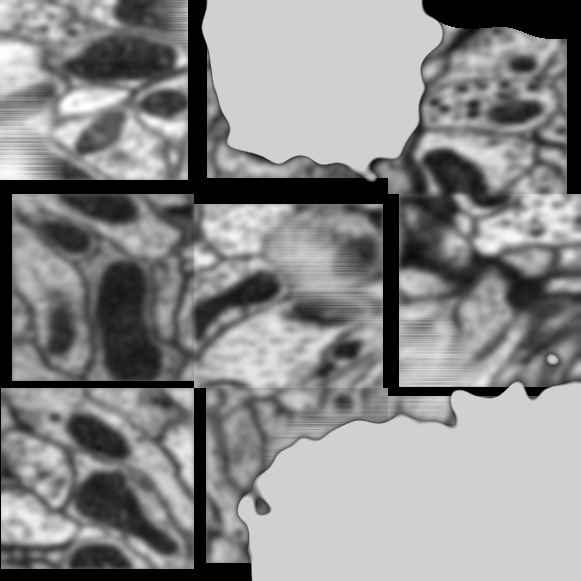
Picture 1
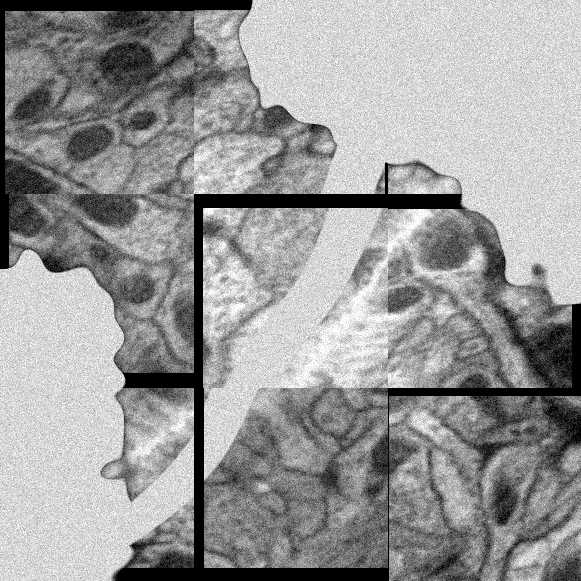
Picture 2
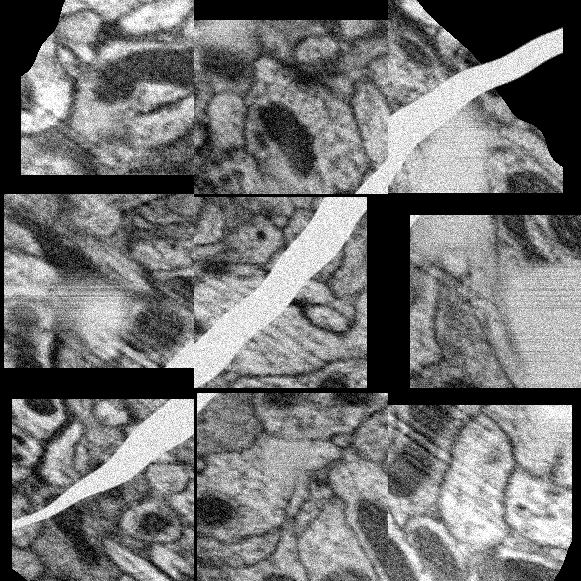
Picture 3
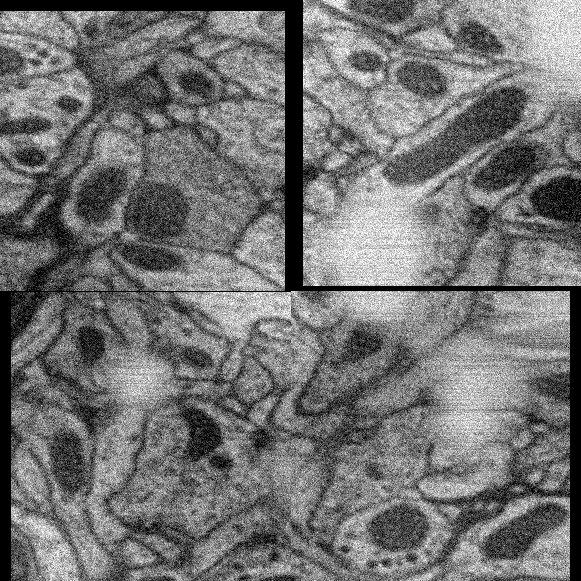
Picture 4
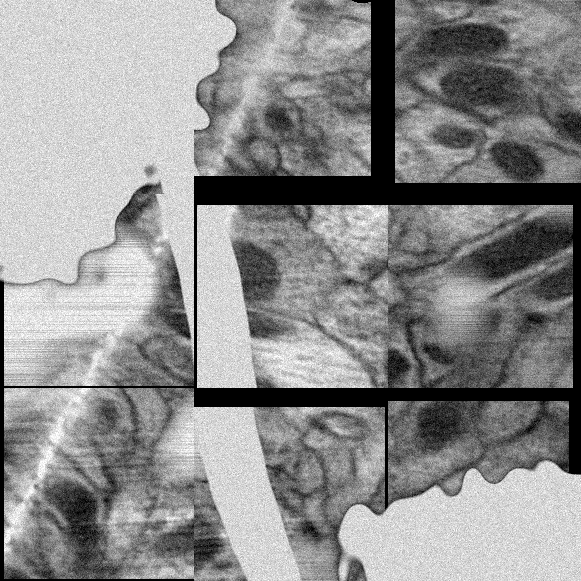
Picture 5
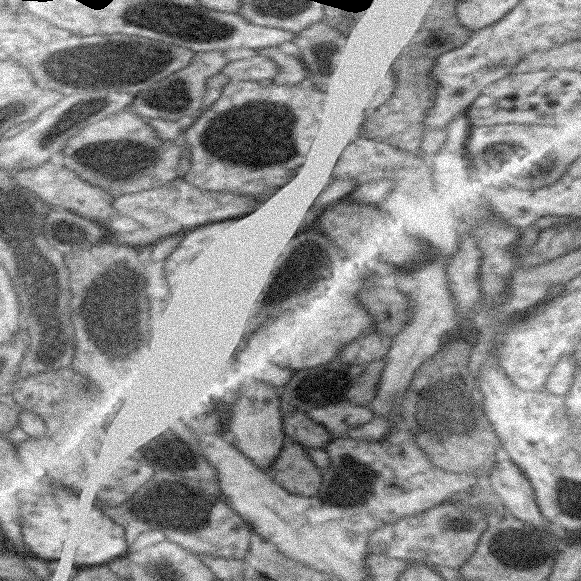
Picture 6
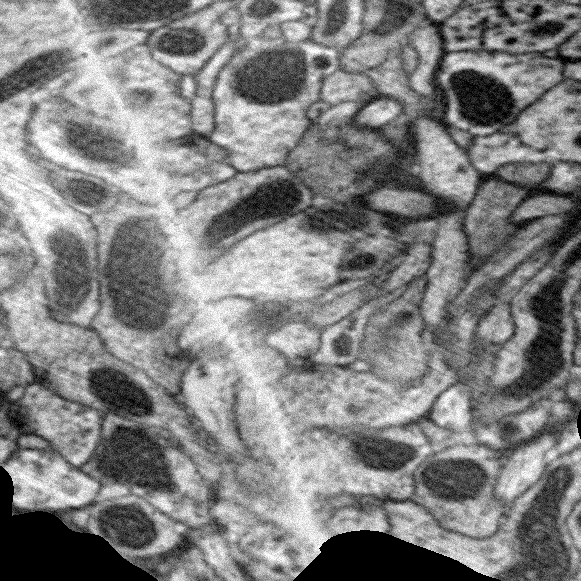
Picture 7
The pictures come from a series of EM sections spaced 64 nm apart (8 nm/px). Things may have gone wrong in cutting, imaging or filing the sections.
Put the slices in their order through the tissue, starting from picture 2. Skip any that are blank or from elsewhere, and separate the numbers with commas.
2, 4, 5, 3, 1, 7, 6

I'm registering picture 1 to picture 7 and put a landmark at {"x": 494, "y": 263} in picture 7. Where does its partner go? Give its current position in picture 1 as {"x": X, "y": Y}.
{"x": 492, "y": 343}

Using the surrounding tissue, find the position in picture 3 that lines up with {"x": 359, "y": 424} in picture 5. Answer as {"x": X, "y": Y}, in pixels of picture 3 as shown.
{"x": 335, "y": 328}

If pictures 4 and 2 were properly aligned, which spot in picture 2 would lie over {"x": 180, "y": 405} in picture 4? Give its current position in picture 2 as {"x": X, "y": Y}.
{"x": 396, "y": 451}

